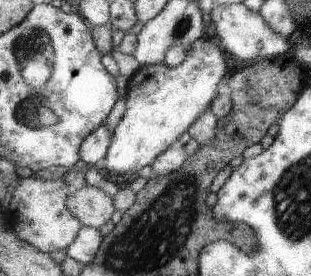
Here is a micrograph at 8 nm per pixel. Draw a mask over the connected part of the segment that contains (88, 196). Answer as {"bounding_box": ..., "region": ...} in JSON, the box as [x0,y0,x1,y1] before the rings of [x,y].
{"bounding_box":[70,186,119,228],"region":[[[96,186],[74,190],[70,196],[70,209],[83,221],[85,227],[103,228],[119,210],[116,198]]]}

